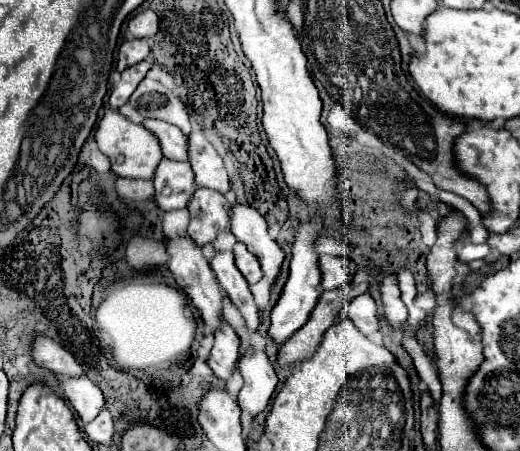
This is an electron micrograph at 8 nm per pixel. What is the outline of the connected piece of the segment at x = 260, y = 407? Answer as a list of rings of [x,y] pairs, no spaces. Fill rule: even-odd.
[[[250,350],[240,362],[238,368],[244,378],[244,386],[238,394],[238,406],[250,416],[258,416],[266,410],[274,388],[276,388],[276,372],[268,362],[268,356],[262,350]]]

